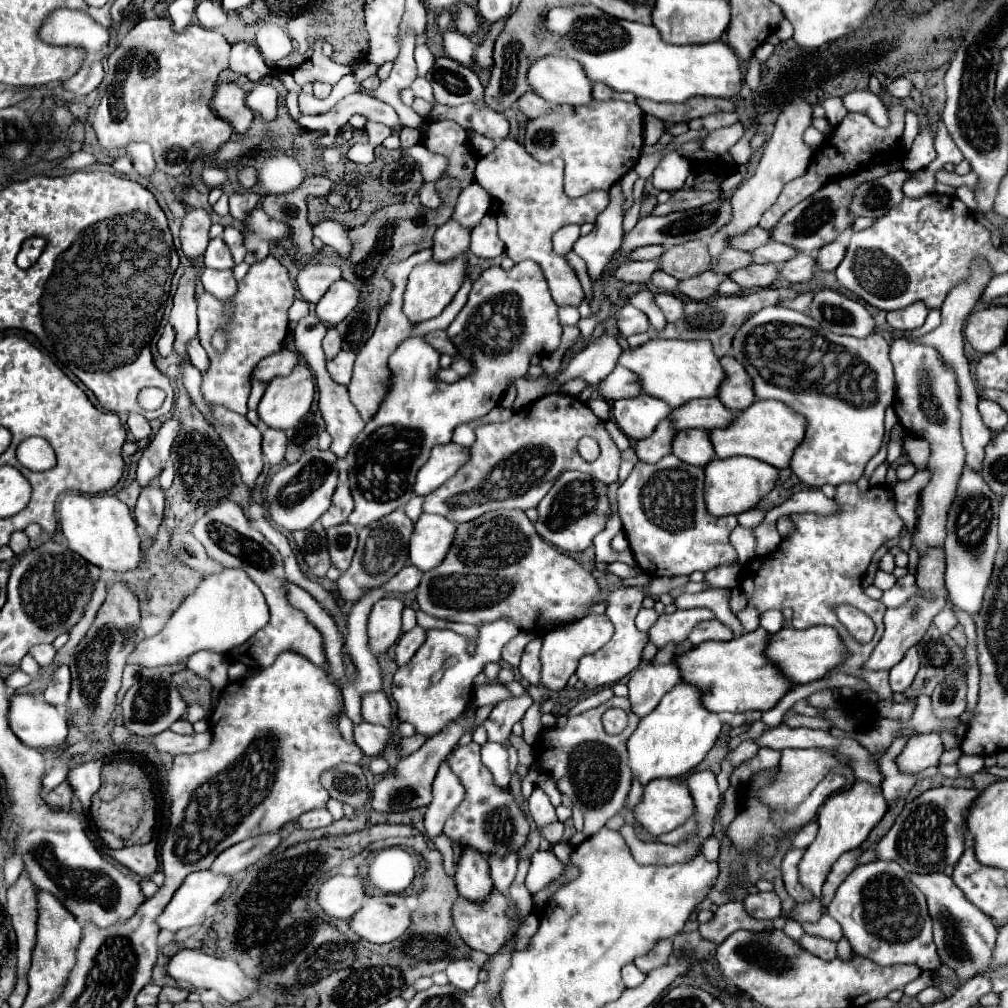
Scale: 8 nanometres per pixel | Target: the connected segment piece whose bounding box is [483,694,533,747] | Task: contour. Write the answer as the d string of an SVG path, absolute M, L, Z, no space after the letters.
M526 694L515 697L511 701L503 701L497 707L493 707L493 711L489 713L489 717L483 723L489 741L497 741L497 743L503 743L505 747L509 747L507 739L509 739L511 727L523 719L524 714L521 715L521 713L526 713L532 704L532 698Z

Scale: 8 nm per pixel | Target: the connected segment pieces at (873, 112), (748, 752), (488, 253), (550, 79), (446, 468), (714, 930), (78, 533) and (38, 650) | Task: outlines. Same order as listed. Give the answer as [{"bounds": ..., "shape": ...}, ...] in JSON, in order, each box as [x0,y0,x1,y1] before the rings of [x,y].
[{"bounds":[843,89,889,127],"shape":[[[863,89],[863,91],[851,91],[849,95],[843,97],[843,103],[845,103],[847,111],[863,113],[863,115],[871,117],[879,127],[887,127],[887,125],[889,125],[887,107],[885,107],[883,101],[881,101],[875,93],[871,93],[869,89]]]},{"bounds":[731,739,759,765],"shape":[[[745,739],[745,741],[741,741],[739,747],[731,753],[731,763],[733,763],[733,765],[741,765],[741,763],[749,761],[753,755],[757,755],[757,751],[759,751],[759,745],[757,745],[755,741]]]},{"bounds":[469,213,505,259],"shape":[[[487,213],[483,217],[483,221],[471,231],[471,247],[469,251],[477,257],[485,257],[485,259],[493,259],[503,255],[505,247],[497,235],[497,221],[493,213]]]},{"bounds":[529,55,593,105],"shape":[[[547,55],[529,69],[529,83],[537,95],[553,105],[589,105],[593,81],[587,79],[581,63],[561,55]]]},{"bounds":[415,443,469,495],"shape":[[[447,443],[447,445],[437,445],[431,451],[429,461],[419,469],[417,473],[417,483],[415,483],[415,493],[417,495],[429,495],[437,487],[441,487],[447,479],[451,479],[461,465],[469,461],[469,449]]]},{"bounds":[699,901,773,945],"shape":[[[729,901],[715,911],[715,917],[709,923],[699,925],[699,933],[703,935],[703,939],[713,941],[717,945],[737,929],[765,931],[765,929],[773,929],[773,923],[753,919],[751,915],[747,915],[745,907],[739,901]]]},{"bounds":[57,493,143,571],"shape":[[[65,493],[59,499],[59,511],[57,511],[63,537],[67,539],[69,549],[79,553],[89,563],[111,569],[111,571],[129,571],[137,569],[141,565],[143,553],[141,553],[141,539],[137,533],[137,525],[131,517],[129,507],[119,501],[111,493],[99,493],[99,495],[81,495],[81,493]]]},{"bounds":[29,645,55,667],"shape":[[[37,645],[37,647],[33,647],[29,653],[35,657],[35,661],[37,661],[41,667],[45,667],[45,665],[51,665],[51,663],[53,663],[55,647],[53,647],[53,645]]]}]

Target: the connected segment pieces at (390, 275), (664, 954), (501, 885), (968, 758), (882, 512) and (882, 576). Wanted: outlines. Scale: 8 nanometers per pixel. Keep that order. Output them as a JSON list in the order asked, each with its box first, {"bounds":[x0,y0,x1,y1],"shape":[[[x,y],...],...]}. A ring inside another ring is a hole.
[{"bounds":[349,249,431,421],"shape":[[[423,249],[423,251],[417,251],[413,253],[409,259],[401,261],[401,263],[393,263],[387,267],[385,271],[385,277],[391,281],[393,285],[393,291],[389,295],[389,301],[387,305],[381,309],[381,315],[379,315],[379,323],[375,327],[375,333],[371,335],[369,343],[365,343],[365,347],[361,347],[361,351],[357,353],[357,359],[355,359],[355,369],[353,369],[353,379],[349,383],[349,397],[353,401],[353,405],[357,407],[357,411],[361,413],[363,421],[369,421],[377,409],[379,409],[379,403],[385,395],[385,377],[389,375],[389,367],[387,367],[387,359],[389,355],[395,351],[395,347],[399,347],[401,341],[407,339],[409,331],[413,329],[411,321],[405,317],[405,313],[401,311],[403,307],[403,291],[405,291],[405,285],[407,285],[407,273],[411,273],[411,269],[419,263],[425,263],[431,259],[431,249]]]},{"bounds":[635,941,673,975],"shape":[[[659,941],[649,955],[639,957],[639,959],[635,961],[635,967],[639,967],[639,971],[647,975],[649,971],[653,971],[653,969],[663,967],[665,963],[669,963],[671,951],[673,951],[673,949],[671,949],[671,941]]]},{"bounds":[489,853,517,899],"shape":[[[511,853],[505,859],[491,855],[489,867],[491,867],[491,879],[495,883],[495,889],[501,891],[509,899],[509,885],[513,883],[517,873],[517,853]]]},{"bounds":[957,755,985,777],"shape":[[[961,755],[957,761],[961,777],[971,777],[985,767],[984,758],[978,755]]]},{"bounds":[739,483,903,701],"shape":[[[843,483],[837,487],[835,501],[841,505],[839,515],[789,515],[789,519],[795,523],[795,529],[781,539],[779,547],[773,553],[765,557],[755,557],[749,563],[745,563],[739,575],[739,587],[743,595],[747,595],[747,605],[755,607],[759,613],[765,613],[769,609],[781,611],[785,607],[791,607],[795,629],[809,629],[813,625],[835,627],[849,649],[849,657],[845,659],[841,669],[849,675],[865,679],[883,701],[891,701],[889,671],[871,673],[863,669],[863,663],[869,659],[871,651],[875,649],[875,643],[883,635],[883,613],[887,607],[881,601],[869,599],[859,585],[861,575],[867,571],[873,553],[889,539],[901,535],[903,521],[895,513],[895,497],[891,487],[887,485],[885,489],[875,487],[867,493],[859,493],[857,485]],[[837,605],[857,607],[875,621],[877,631],[869,643],[857,643],[849,635],[849,631],[845,631],[845,625],[841,625],[841,621],[835,615]]]},{"bounds":[875,571,897,591],"shape":[[[877,571],[877,575],[875,575],[875,585],[879,587],[879,589],[883,589],[883,591],[887,591],[887,589],[891,589],[893,585],[895,585],[895,581],[897,581],[897,577],[893,575],[893,573],[885,573],[885,571]]]}]

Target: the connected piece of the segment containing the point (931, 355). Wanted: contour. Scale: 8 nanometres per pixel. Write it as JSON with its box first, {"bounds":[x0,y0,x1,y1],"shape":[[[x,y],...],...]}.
{"bounds":[889,337,965,553],"shape":[[[899,337],[899,339],[895,339],[895,341],[891,343],[891,349],[889,349],[889,359],[891,359],[893,367],[895,367],[897,395],[895,395],[895,405],[893,405],[893,409],[895,409],[897,417],[899,417],[899,423],[901,423],[901,425],[907,429],[907,433],[909,433],[909,435],[913,435],[913,437],[919,437],[919,439],[925,439],[925,441],[929,441],[929,443],[931,443],[929,471],[931,471],[933,475],[931,475],[931,481],[929,481],[929,485],[923,489],[923,499],[921,499],[921,503],[923,503],[923,513],[921,513],[921,517],[919,517],[919,527],[917,527],[915,541],[913,541],[913,543],[915,543],[915,547],[919,549],[919,553],[923,553],[923,551],[925,551],[925,547],[941,547],[941,545],[943,545],[943,539],[945,539],[945,521],[947,521],[947,509],[949,509],[951,501],[955,499],[957,483],[959,483],[959,477],[961,477],[961,473],[963,473],[963,469],[965,469],[965,449],[963,449],[963,445],[961,445],[961,431],[959,431],[959,425],[961,425],[961,413],[959,413],[959,391],[957,391],[957,379],[955,379],[955,373],[953,373],[953,369],[951,369],[951,367],[947,367],[947,365],[943,363],[943,359],[941,359],[941,355],[939,355],[939,351],[937,351],[937,349],[933,349],[933,347],[927,347],[927,345],[923,345],[923,343],[909,341],[907,337]]]}

